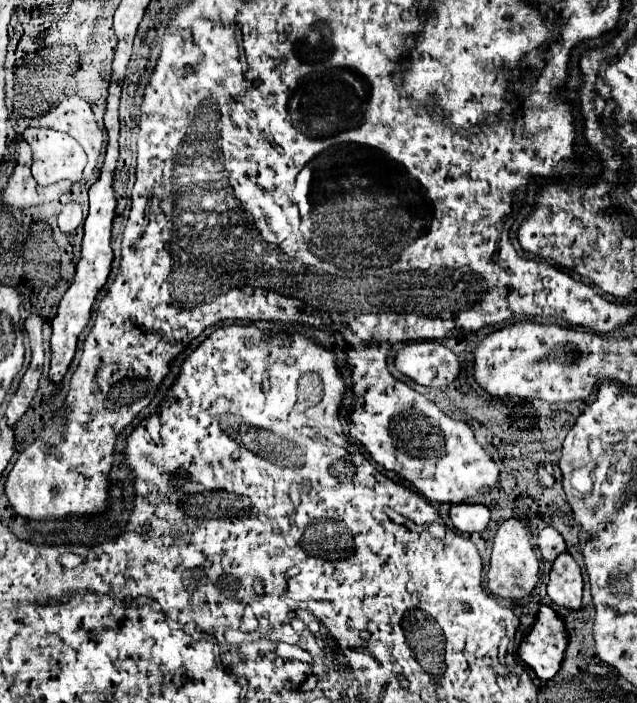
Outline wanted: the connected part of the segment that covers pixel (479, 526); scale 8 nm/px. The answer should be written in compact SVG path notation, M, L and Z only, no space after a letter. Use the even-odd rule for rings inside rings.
M459 503L451 505L449 517L461 533L481 533L489 523L489 509L485 505Z

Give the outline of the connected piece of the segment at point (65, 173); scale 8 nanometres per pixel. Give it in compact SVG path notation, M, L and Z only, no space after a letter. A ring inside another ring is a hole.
M29 127L23 133L25 141L31 145L33 149L33 179L41 185L41 187L49 187L61 179L69 179L69 181L81 181L83 179L83 169L87 163L87 155L83 151L83 147L67 133L61 131L53 131L53 129L33 129Z

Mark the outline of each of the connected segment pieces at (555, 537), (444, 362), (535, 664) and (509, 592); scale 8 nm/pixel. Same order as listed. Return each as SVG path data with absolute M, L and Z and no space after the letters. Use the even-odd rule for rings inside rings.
M551 527L539 531L539 535L537 535L537 545L539 545L541 557L543 557L545 561L555 561L561 553L567 551L561 533L557 533L557 531L551 529Z
M439 341L405 345L395 357L397 369L419 385L447 387L461 373L459 357Z
M541 605L535 625L519 647L519 657L537 673L539 679L553 679L563 663L569 643L565 619L551 607Z
M507 519L495 533L491 565L487 571L487 589L501 599L527 599L539 581L539 561L531 549L525 525L519 519Z

